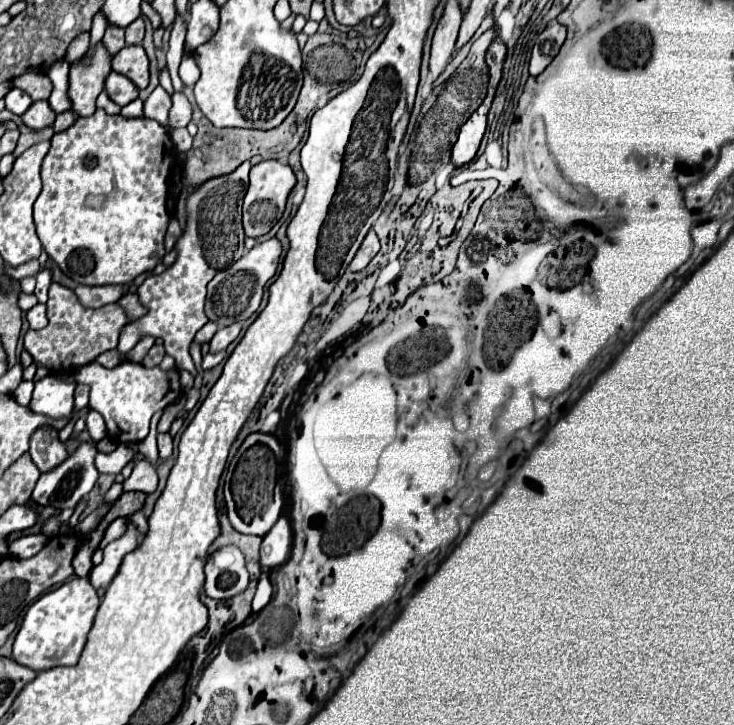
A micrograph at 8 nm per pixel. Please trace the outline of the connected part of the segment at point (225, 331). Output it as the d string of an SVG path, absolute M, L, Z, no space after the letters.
M234 323L234 325L230 325L230 327L218 329L216 335L214 335L212 341L210 341L210 351L212 351L212 353L218 353L218 351L226 349L226 347L240 335L240 329L242 329L240 323Z

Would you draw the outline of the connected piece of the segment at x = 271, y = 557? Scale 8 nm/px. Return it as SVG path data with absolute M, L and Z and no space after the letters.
M282 515L274 529L264 537L260 547L260 567L274 569L288 561L292 549L292 527L290 521Z

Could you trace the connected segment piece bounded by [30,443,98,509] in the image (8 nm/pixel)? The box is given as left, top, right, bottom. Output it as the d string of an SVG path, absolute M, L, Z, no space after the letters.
M80 443L78 449L62 463L58 465L58 469L54 469L54 473L46 473L38 479L34 493L30 497L30 501L34 501L40 507L54 507L54 509L66 509L66 507L76 507L76 503L90 493L90 489L94 487L96 479L98 479L98 471L94 467L94 457L96 457L96 445L92 443Z

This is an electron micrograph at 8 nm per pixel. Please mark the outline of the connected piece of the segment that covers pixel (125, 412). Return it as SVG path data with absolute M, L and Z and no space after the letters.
M96 361L84 365L74 373L78 383L90 385L90 409L98 411L106 425L108 437L114 443L138 443L146 439L150 429L150 419L158 409L164 409L174 401L172 397L172 375L176 375L176 399L182 395L182 387L178 387L178 371L162 371L160 367L146 369L140 363L124 361L114 369L106 369Z

